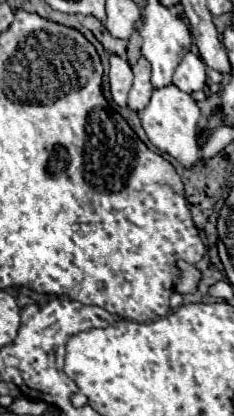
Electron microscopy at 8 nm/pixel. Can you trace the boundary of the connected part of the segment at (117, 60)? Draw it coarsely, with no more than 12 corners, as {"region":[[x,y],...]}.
{"region":[[111,54],[111,96],[127,106],[133,72],[125,58]]}

